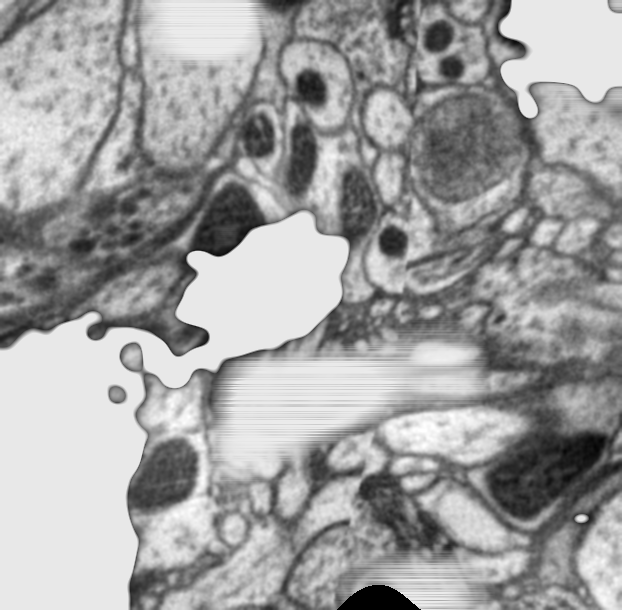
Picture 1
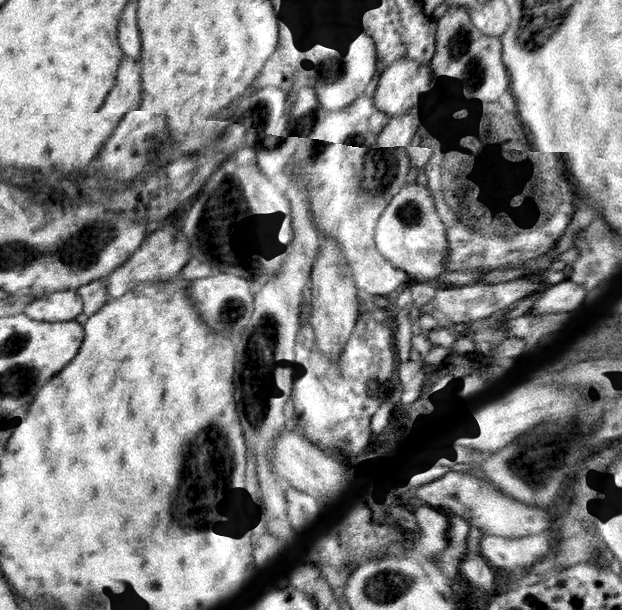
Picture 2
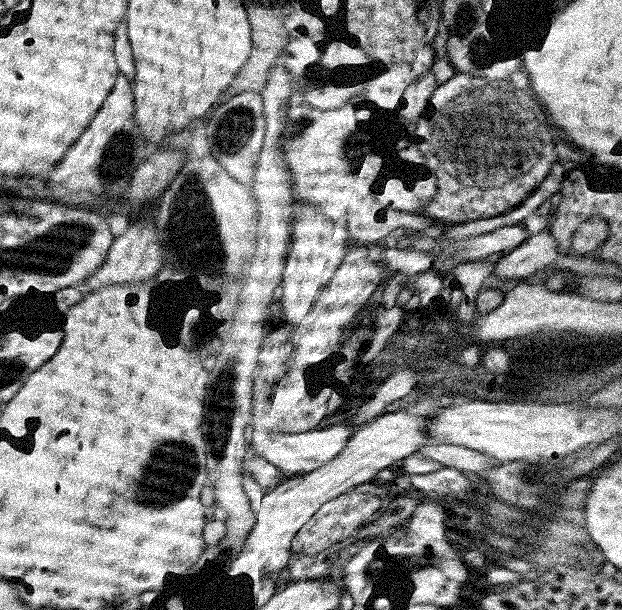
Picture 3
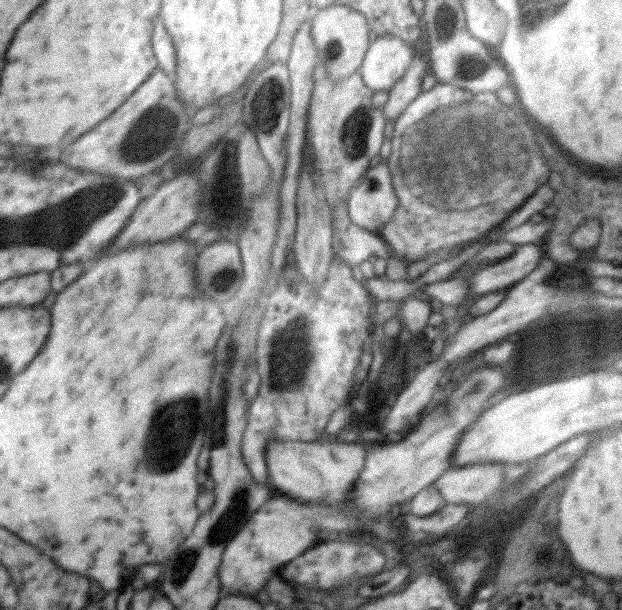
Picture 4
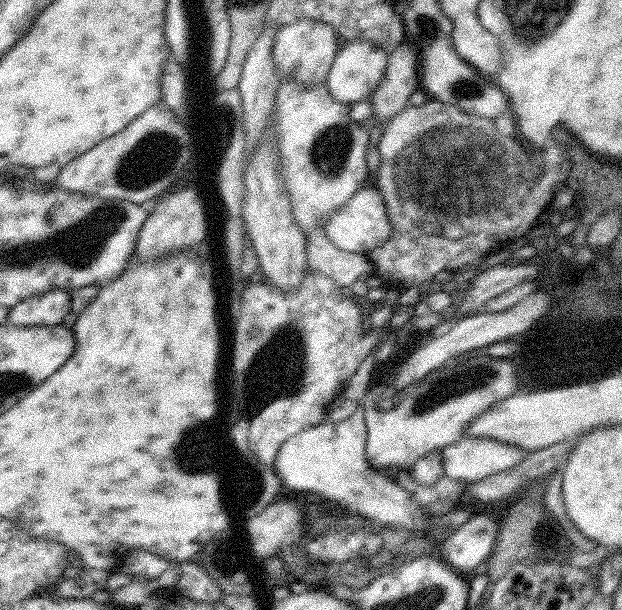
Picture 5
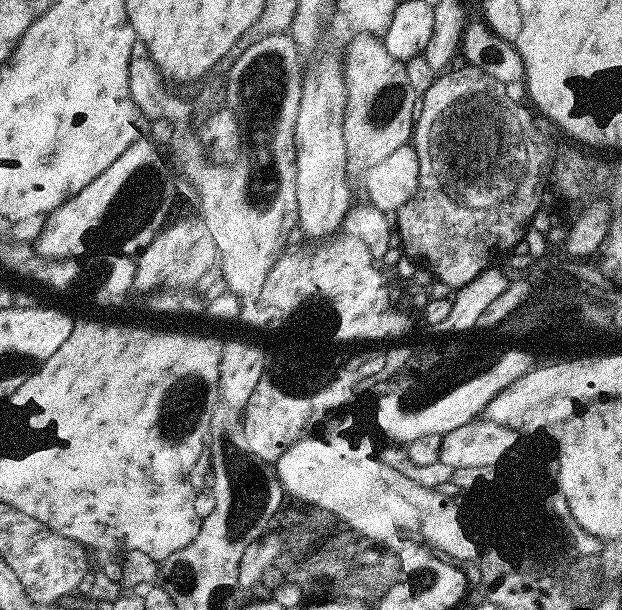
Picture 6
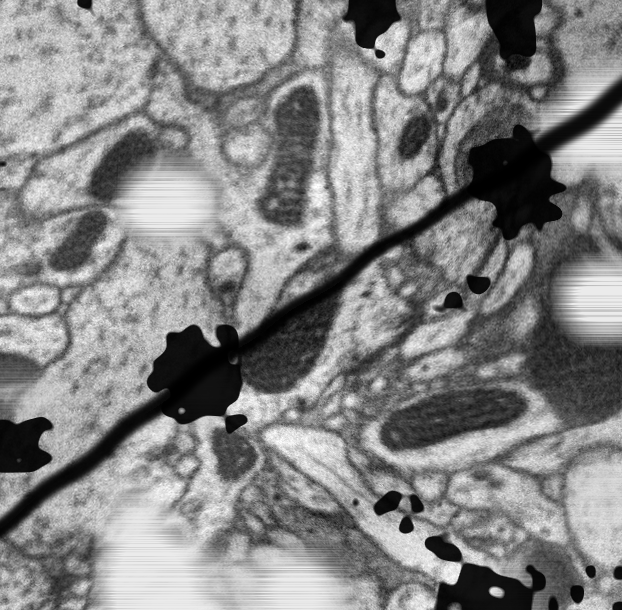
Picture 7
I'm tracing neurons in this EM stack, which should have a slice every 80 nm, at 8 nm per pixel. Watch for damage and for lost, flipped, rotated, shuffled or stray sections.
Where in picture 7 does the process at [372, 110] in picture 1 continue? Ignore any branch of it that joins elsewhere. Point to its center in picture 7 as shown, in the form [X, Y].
[424, 64]

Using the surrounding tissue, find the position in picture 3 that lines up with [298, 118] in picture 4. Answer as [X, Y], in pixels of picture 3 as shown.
[277, 139]

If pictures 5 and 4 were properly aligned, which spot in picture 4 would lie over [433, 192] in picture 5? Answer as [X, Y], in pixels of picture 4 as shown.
[431, 165]

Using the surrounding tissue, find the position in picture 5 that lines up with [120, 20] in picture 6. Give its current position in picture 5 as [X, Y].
[155, 46]

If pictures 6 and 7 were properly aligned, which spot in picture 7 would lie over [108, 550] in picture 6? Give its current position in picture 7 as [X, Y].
[72, 564]

